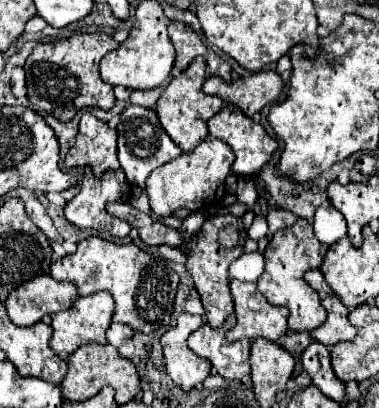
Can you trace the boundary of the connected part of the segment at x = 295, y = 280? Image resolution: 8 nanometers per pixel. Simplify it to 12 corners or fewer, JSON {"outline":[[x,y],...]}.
{"outline":[[312,223],[276,231],[256,287],[290,309],[288,329],[312,331],[326,319],[304,273],[328,245]]}

